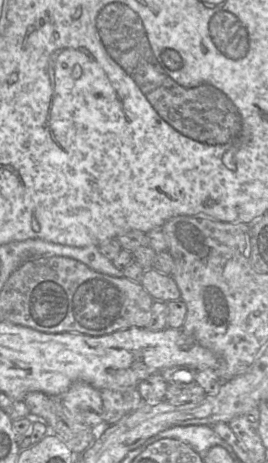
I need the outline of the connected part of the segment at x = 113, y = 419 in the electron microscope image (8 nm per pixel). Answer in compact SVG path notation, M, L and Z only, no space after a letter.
M137 386L101 390L101 398L104 408L103 419L108 425L119 422L143 401Z

